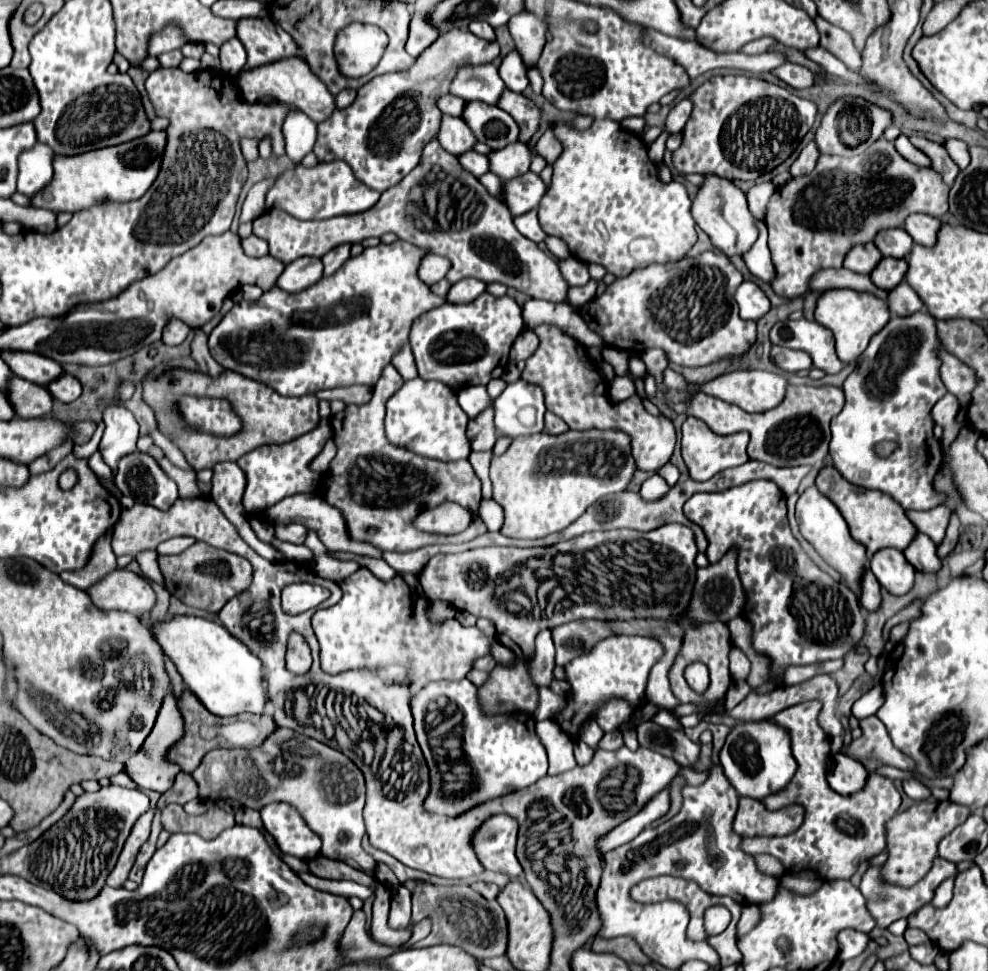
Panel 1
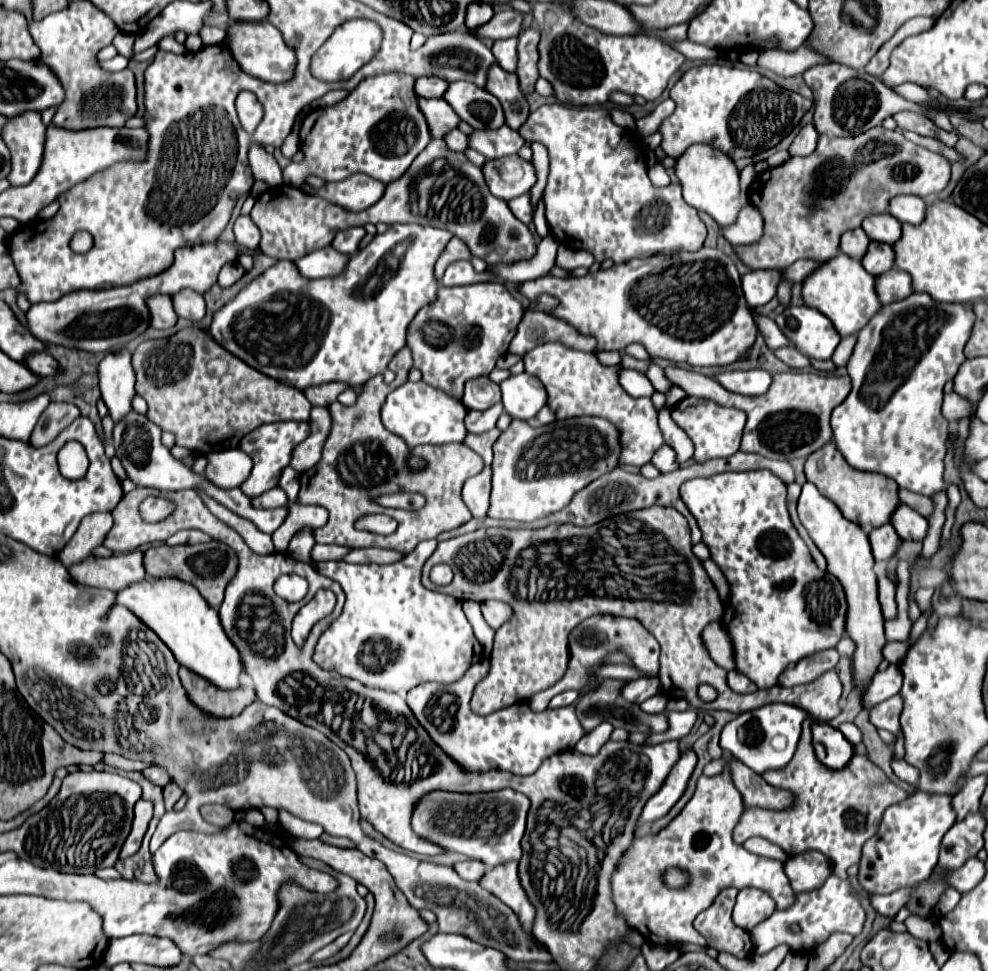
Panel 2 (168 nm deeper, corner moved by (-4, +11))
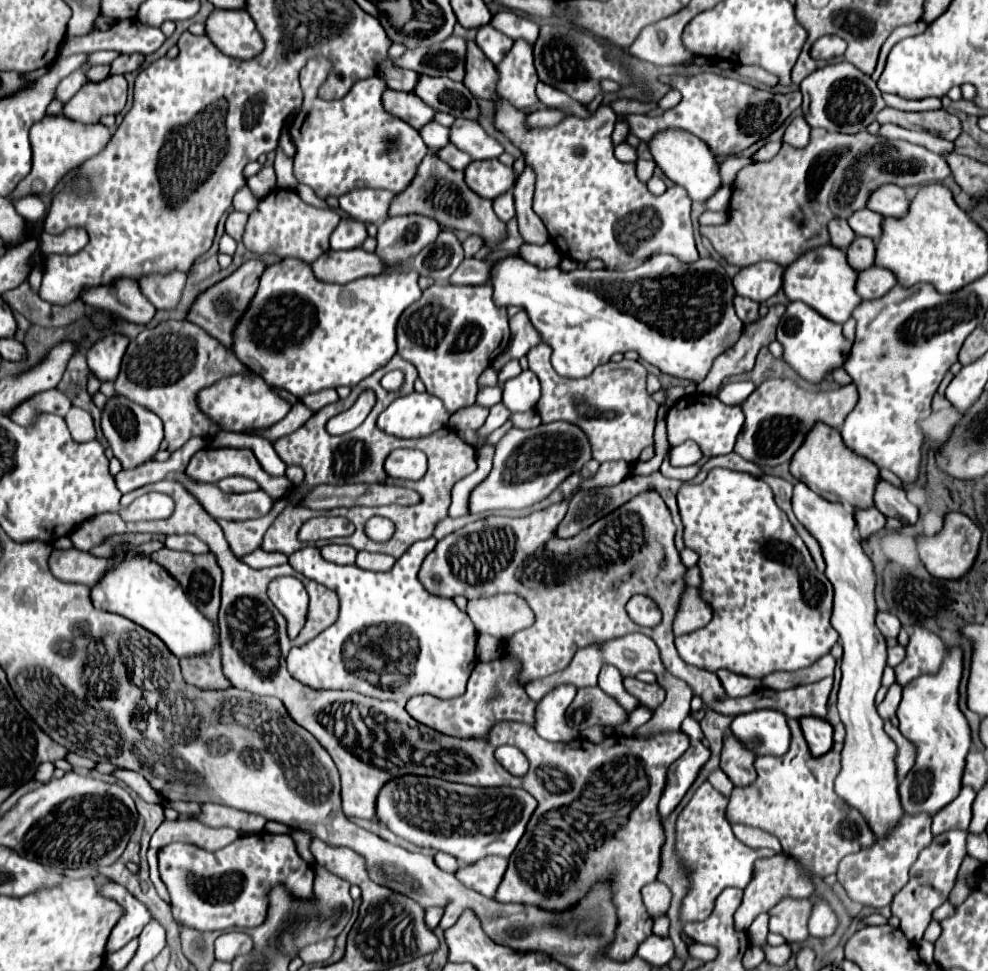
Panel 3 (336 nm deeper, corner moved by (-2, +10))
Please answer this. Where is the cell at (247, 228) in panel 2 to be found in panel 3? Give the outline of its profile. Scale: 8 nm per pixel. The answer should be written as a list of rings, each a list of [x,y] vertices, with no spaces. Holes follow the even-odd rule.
[[[231,211],[227,221],[225,221],[225,233],[231,235],[235,241],[241,241],[243,235],[243,227],[247,223],[247,215],[239,213],[239,211]]]

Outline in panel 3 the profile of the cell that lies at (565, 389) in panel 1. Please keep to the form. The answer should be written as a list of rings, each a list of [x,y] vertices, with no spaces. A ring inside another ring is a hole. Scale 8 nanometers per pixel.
[[[541,343],[527,353],[529,369],[541,381],[541,399],[537,401],[537,413],[543,423],[567,421],[583,429],[591,441],[591,457],[599,463],[623,459],[635,463],[639,453],[653,445],[653,429],[659,405],[649,397],[645,389],[647,371],[639,361],[619,361],[599,365],[589,377],[567,379],[555,373],[551,365],[551,347]]]

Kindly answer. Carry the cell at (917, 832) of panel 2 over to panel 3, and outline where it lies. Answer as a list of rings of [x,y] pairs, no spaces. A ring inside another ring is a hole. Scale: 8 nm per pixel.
[[[925,813],[903,815],[897,829],[893,829],[885,839],[879,839],[873,847],[861,849],[859,853],[843,857],[837,869],[837,881],[847,891],[849,899],[865,907],[885,907],[891,903],[895,893],[909,881],[909,869],[915,863],[917,855],[933,841],[931,817]]]

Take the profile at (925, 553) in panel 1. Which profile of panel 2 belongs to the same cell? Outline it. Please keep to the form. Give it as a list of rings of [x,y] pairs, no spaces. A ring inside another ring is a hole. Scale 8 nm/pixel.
[[[901,504],[893,514],[893,528],[897,530],[901,540],[923,542],[927,536],[927,530],[929,530],[929,522],[927,522],[927,518],[923,518],[909,506]]]

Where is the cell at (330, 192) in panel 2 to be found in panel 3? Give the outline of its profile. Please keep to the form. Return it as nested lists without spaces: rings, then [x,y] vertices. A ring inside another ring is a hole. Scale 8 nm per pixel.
[[[355,189],[339,199],[341,209],[361,221],[361,223],[379,223],[387,219],[389,203],[393,201],[391,191],[381,191],[381,189]]]

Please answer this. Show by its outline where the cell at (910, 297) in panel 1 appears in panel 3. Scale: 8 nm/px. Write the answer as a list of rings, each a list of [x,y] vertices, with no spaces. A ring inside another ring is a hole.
[[[871,267],[865,269],[863,273],[859,273],[859,281],[857,281],[857,291],[859,297],[863,299],[877,299],[883,297],[891,287],[895,287],[895,275],[883,267]]]

